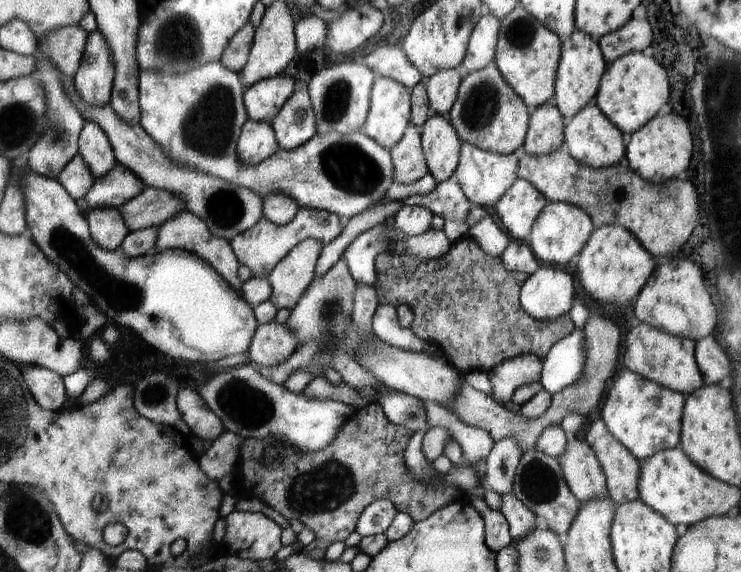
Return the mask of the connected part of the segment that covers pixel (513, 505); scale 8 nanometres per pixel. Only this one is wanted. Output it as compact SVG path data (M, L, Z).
M513 493L502 495L502 500L500 512L506 518L514 542L524 539L537 528L538 517L526 505L521 504Z

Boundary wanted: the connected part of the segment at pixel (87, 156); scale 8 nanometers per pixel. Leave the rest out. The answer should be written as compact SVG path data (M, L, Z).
M89 120L79 137L79 156L94 180L104 177L117 163L106 134Z

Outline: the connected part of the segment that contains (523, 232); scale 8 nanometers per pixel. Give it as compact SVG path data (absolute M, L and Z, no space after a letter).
M517 179L494 208L509 237L529 243L532 226L542 214L547 199L526 180Z

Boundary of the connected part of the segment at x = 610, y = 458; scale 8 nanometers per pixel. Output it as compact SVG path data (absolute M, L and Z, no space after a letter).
M601 418L592 422L585 439L602 466L609 498L614 504L640 499L638 486L641 462L612 436Z

